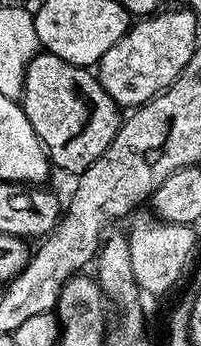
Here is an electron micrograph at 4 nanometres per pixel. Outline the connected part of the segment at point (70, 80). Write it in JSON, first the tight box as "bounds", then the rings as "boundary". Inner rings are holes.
{"bounds":[20,50,124,174],"boundary":[[[45,50],[39,51],[28,62],[20,103],[28,122],[32,122],[32,130],[36,130],[40,142],[46,148],[51,165],[57,171],[59,168],[62,172],[74,172],[73,174],[88,170],[88,166],[92,166],[92,162],[96,162],[96,158],[100,158],[100,154],[104,154],[104,150],[112,146],[112,138],[116,138],[118,128],[124,121],[120,105],[107,94],[97,75],[90,68],[81,68],[72,62],[64,62],[64,58],[56,58]]]}

